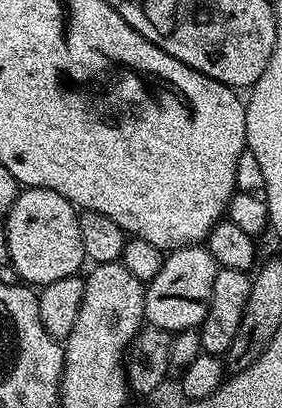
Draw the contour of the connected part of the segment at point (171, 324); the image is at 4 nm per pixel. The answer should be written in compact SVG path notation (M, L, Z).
M203 245L178 247L164 258L161 273L146 284L143 296L143 313L146 322L162 331L178 333L198 328L205 313L209 313L209 301L213 297L213 277L220 266Z

